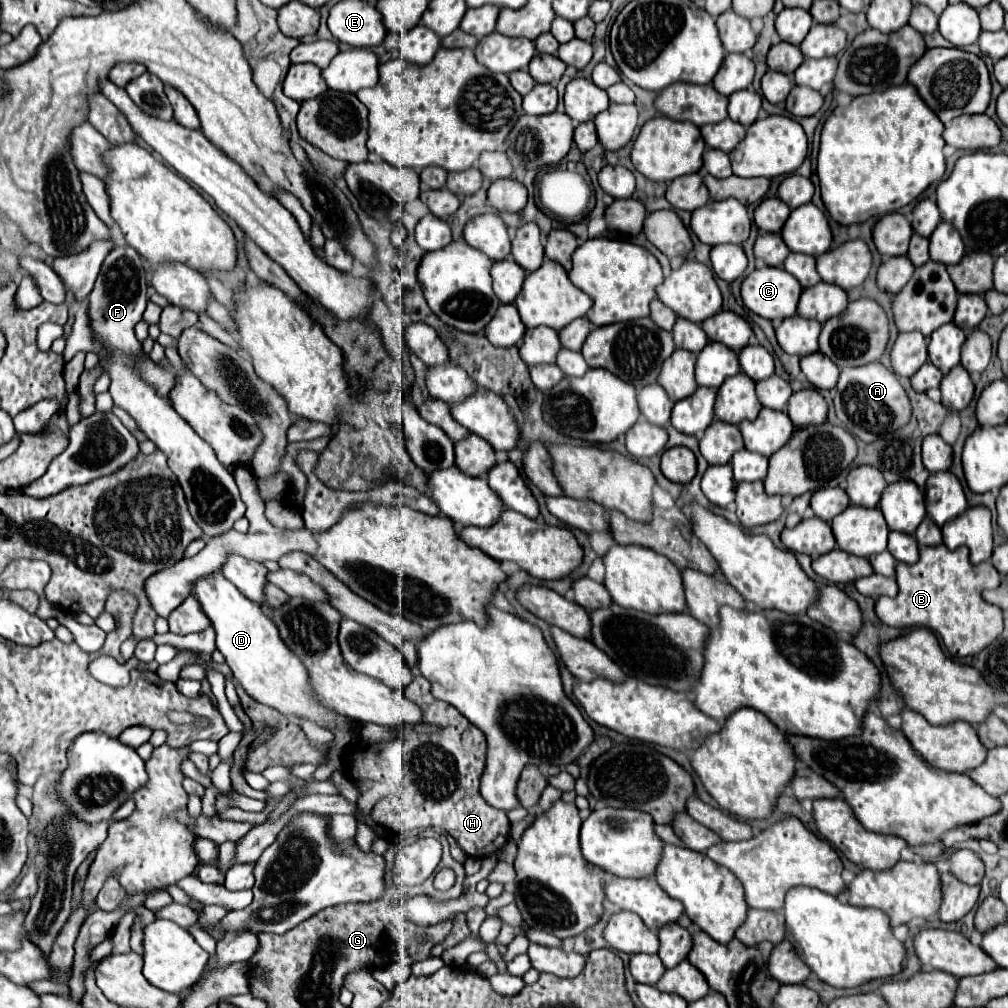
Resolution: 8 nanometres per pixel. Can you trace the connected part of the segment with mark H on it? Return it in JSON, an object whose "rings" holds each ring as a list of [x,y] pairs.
{"rings":[[[418,674],[412,680],[412,684],[408,686],[406,692],[410,692],[410,700],[416,702],[424,710],[424,722],[426,724],[438,724],[440,732],[436,732],[436,734],[416,734],[416,732],[412,732],[412,726],[396,728],[398,738],[394,738],[390,742],[382,742],[382,744],[370,744],[370,746],[366,746],[366,750],[356,750],[350,756],[348,772],[356,780],[370,778],[370,780],[384,782],[386,754],[398,754],[400,752],[402,758],[404,758],[404,764],[408,768],[408,784],[404,780],[402,790],[398,790],[398,792],[394,792],[394,794],[390,794],[384,800],[374,804],[374,810],[372,810],[374,822],[384,826],[384,828],[390,828],[394,832],[408,832],[408,830],[426,828],[426,826],[442,828],[452,838],[456,838],[456,842],[462,846],[462,850],[472,858],[486,858],[486,856],[502,850],[504,844],[508,842],[510,820],[506,818],[504,810],[488,806],[484,802],[484,798],[480,796],[480,776],[486,768],[486,738],[484,738],[482,730],[472,726],[472,722],[468,722],[454,706],[450,706],[442,700],[436,700],[430,692],[430,682],[424,676]]]}

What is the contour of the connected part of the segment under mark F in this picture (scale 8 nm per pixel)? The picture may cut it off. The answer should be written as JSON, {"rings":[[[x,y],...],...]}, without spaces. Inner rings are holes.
{"rings":[[[116,246],[104,260],[102,270],[98,274],[96,286],[90,300],[90,322],[96,332],[98,342],[110,352],[110,360],[100,356],[106,372],[112,376],[110,394],[114,404],[130,412],[130,416],[138,422],[140,430],[166,454],[170,470],[176,474],[190,508],[192,518],[202,528],[204,536],[220,536],[232,530],[234,522],[244,516],[246,506],[240,498],[238,486],[232,474],[216,460],[212,448],[200,440],[200,436],[192,430],[192,426],[178,416],[178,412],[156,394],[152,386],[148,386],[140,374],[138,364],[142,360],[142,344],[136,340],[134,326],[142,320],[142,314],[148,304],[148,284],[142,256],[132,246]],[[136,268],[136,270],[134,270]],[[136,272],[136,274],[134,274]]]}

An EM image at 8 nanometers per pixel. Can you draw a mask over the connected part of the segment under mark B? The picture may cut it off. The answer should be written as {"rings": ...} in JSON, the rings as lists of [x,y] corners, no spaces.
{"rings":[[[944,544],[922,548],[916,564],[898,562],[896,582],[900,588],[896,598],[884,596],[876,600],[878,618],[894,628],[930,628],[956,658],[976,656],[992,644],[1004,628],[1002,610],[982,600],[982,590],[1000,586],[1000,574],[990,560],[972,564],[968,548],[964,546],[956,550],[948,550]]]}

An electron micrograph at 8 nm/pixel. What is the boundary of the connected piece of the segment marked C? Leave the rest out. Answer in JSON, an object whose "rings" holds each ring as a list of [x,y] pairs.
{"rings":[[[756,268],[742,282],[744,306],[768,320],[794,316],[800,294],[800,284],[784,268]]]}

